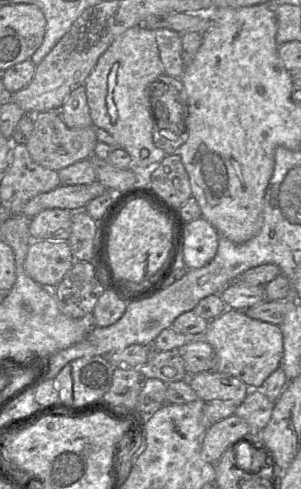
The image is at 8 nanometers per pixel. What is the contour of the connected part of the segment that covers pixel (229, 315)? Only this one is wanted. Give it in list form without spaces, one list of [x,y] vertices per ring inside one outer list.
[[[227,308],[221,315],[209,321],[199,338],[207,341],[216,353],[213,371],[232,375],[251,390],[259,390],[265,380],[280,367],[283,357],[283,333],[280,325],[249,317],[245,311]]]

